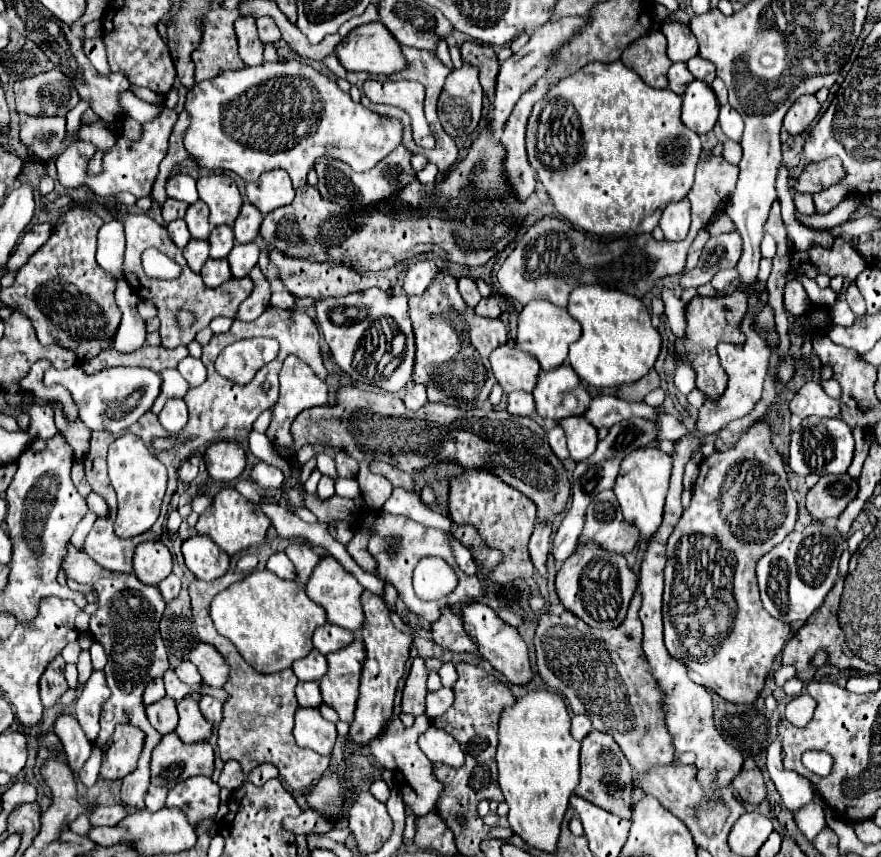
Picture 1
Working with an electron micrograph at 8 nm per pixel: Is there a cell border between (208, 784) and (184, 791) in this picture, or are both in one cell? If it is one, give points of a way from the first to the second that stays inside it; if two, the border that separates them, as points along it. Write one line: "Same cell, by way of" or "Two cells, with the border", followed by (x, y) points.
Same cell, by way of (196, 788)

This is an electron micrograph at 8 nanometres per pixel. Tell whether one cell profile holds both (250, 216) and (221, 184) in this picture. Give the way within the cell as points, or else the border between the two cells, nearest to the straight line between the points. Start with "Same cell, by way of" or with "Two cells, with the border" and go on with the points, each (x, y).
Two cells, with the border (232, 227), (234, 226), (235, 220), (239, 217), (244, 202), (244, 198)

